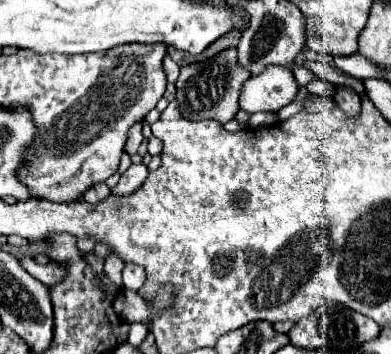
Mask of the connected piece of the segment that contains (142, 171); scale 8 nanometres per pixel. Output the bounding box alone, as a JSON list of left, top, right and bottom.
[113,163,149,195]

